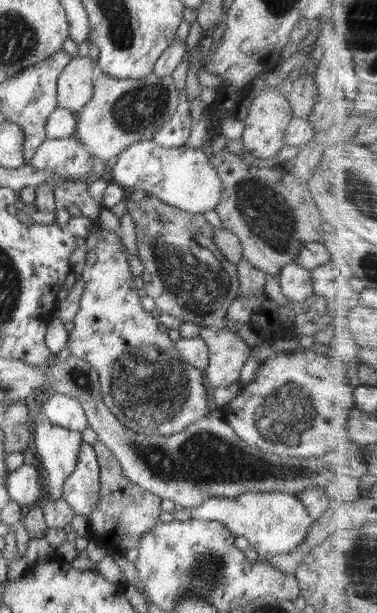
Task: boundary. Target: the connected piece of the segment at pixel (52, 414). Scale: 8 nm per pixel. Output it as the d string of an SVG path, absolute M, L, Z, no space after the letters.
M52 393L40 408L43 416L56 426L80 433L89 427L85 411L75 397Z

